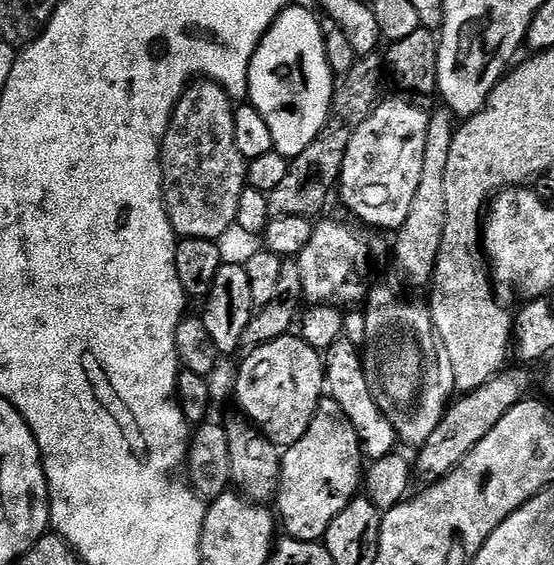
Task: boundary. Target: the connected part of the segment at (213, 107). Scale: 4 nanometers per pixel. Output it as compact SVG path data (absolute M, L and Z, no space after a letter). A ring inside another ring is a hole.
M200 78L192 82L187 90L183 92L182 97L177 101L175 110L171 113L171 120L167 126L167 132L163 138L163 144L159 150L159 164L163 170L163 204L167 206L167 216L173 225L176 236L184 239L214 239L222 240L222 235L227 230L235 227L235 218L237 217L237 204L241 201L241 193L247 188L247 164L248 160L237 153L237 141L233 138L233 117L235 116L235 107L233 101L227 96L226 89L220 83L214 83L211 79Z

